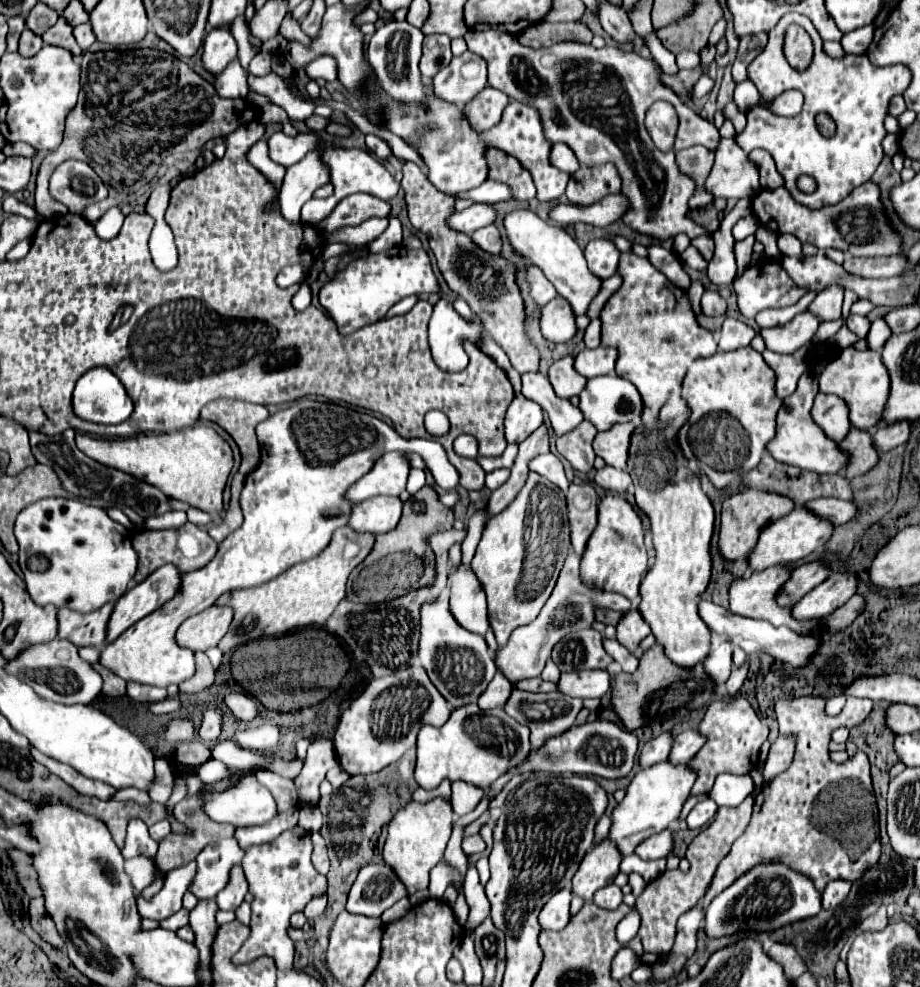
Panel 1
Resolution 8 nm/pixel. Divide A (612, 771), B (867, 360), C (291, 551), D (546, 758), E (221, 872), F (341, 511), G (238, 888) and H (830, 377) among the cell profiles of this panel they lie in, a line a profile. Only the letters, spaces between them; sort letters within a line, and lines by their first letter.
A D
B H
C F
E
G

